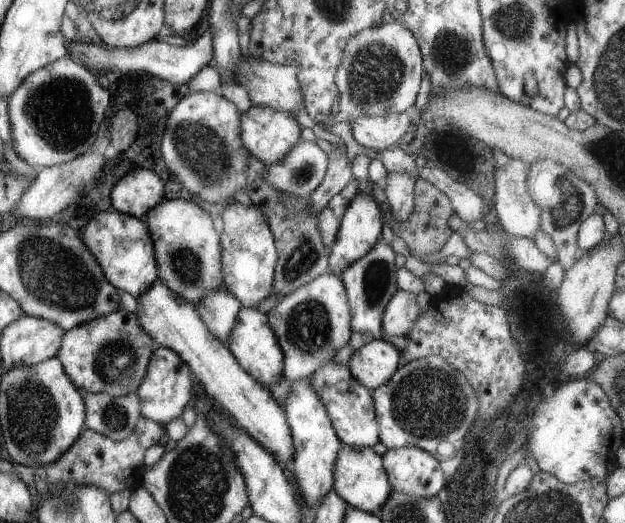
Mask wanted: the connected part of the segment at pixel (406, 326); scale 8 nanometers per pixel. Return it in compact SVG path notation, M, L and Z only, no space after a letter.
M399 290L391 298L382 319L383 332L393 336L406 336L411 331L420 314L416 296Z

